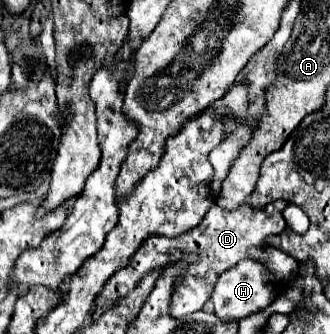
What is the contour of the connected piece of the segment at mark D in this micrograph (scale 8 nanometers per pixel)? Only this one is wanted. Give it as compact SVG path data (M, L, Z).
M271 201L267 207L249 207L249 203L239 205L237 209L223 209L219 205L213 205L205 217L201 219L201 223L197 227L193 227L191 231L177 235L177 237L165 237L165 235L149 235L139 249L135 251L135 255L129 259L127 267L123 267L123 271L117 271L107 287L101 291L101 295L97 297L97 305L101 309L111 307L111 303L119 301L121 297L127 295L127 291L131 291L135 287L135 283L149 273L155 267L167 267L173 265L175 261L183 261L187 263L187 271L183 275L183 279L179 279L179 283L175 285L175 293L173 293L173 303L171 303L171 315L173 317L185 317L191 315L199 309L203 309L205 301L211 297L215 283L219 279L219 275L231 267L235 267L241 259L249 259L247 251L251 247L267 247L267 237L271 235L279 235L287 229L287 223L283 219L283 209L287 207L285 201Z

